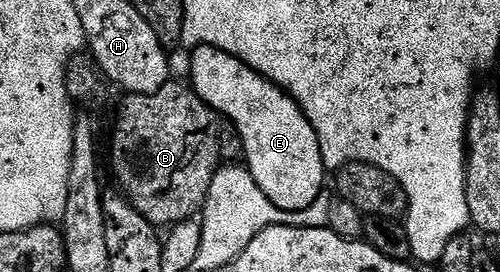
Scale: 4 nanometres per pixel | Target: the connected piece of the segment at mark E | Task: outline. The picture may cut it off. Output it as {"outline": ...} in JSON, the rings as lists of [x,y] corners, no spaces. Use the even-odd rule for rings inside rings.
{"outline":[[[195,47],[192,48],[190,55],[193,55],[189,59],[189,75],[193,78],[191,80],[193,90],[212,111],[217,112],[218,116],[233,123],[239,137],[243,137],[244,162],[247,164],[251,177],[258,183],[259,189],[279,209],[306,210],[319,197],[321,189],[326,186],[327,168],[321,156],[315,129],[307,121],[307,117],[301,111],[301,106],[277,84],[264,79],[258,71],[251,69],[231,53],[214,47]]]}

